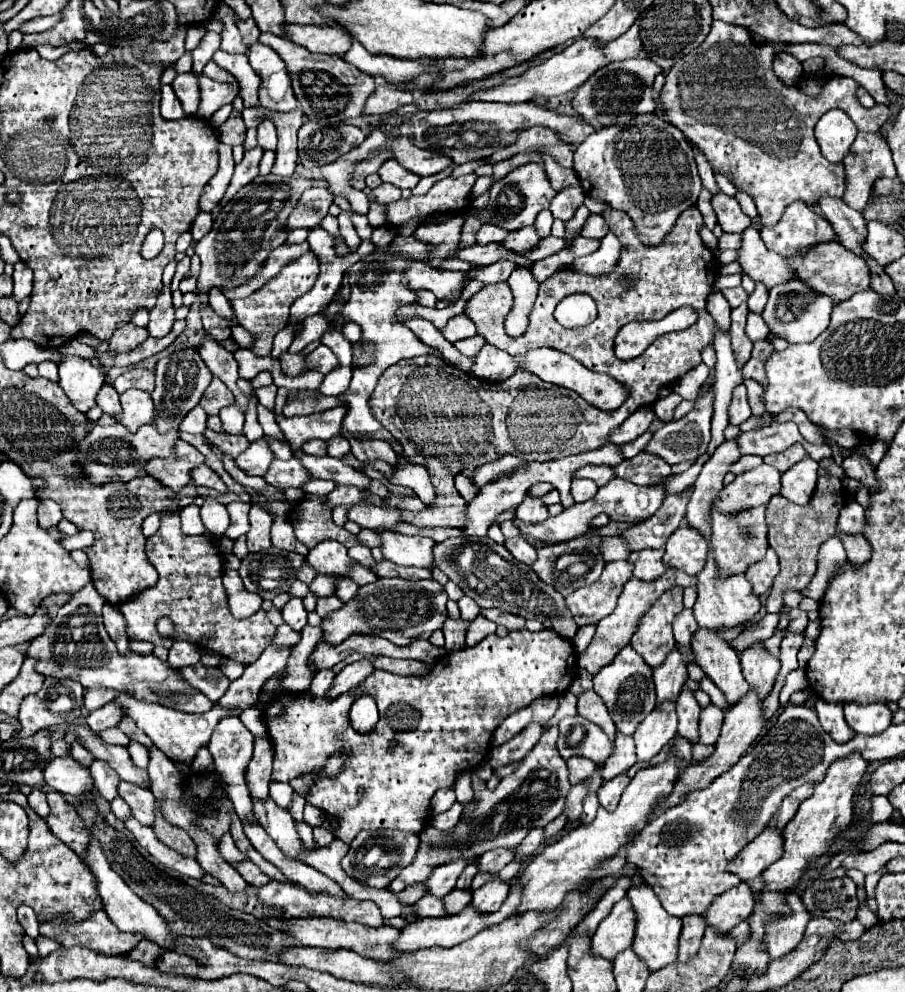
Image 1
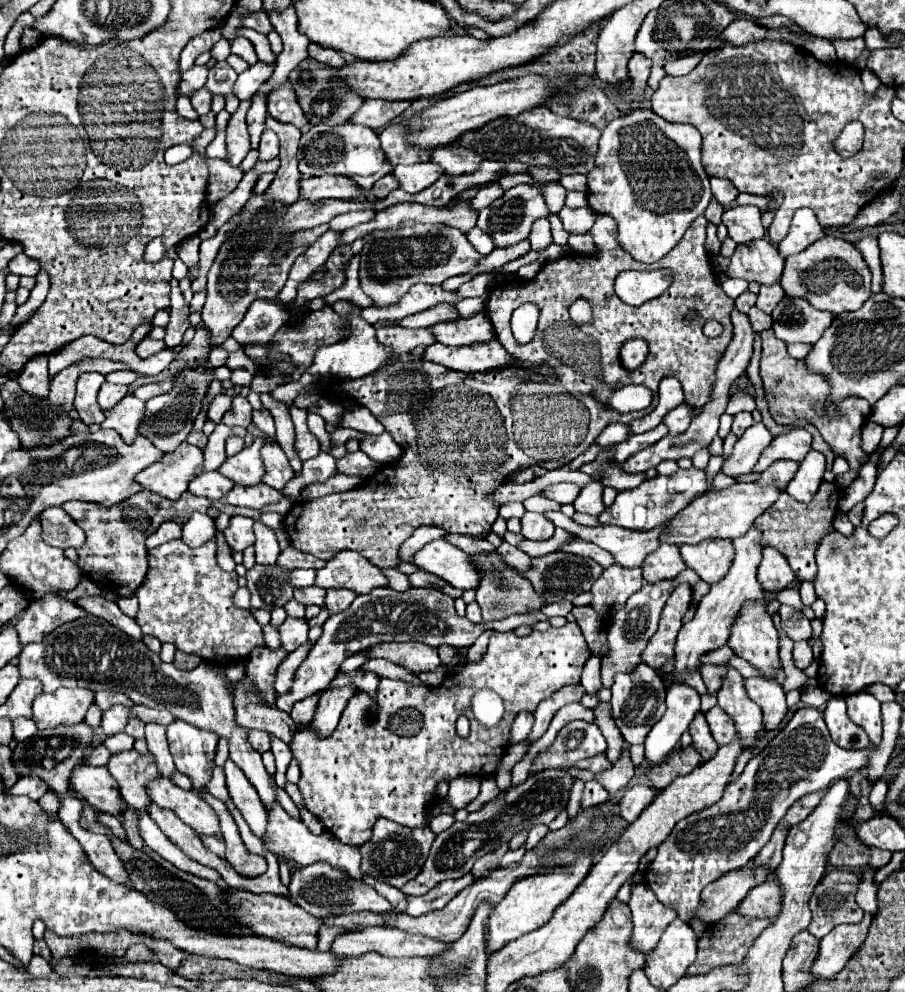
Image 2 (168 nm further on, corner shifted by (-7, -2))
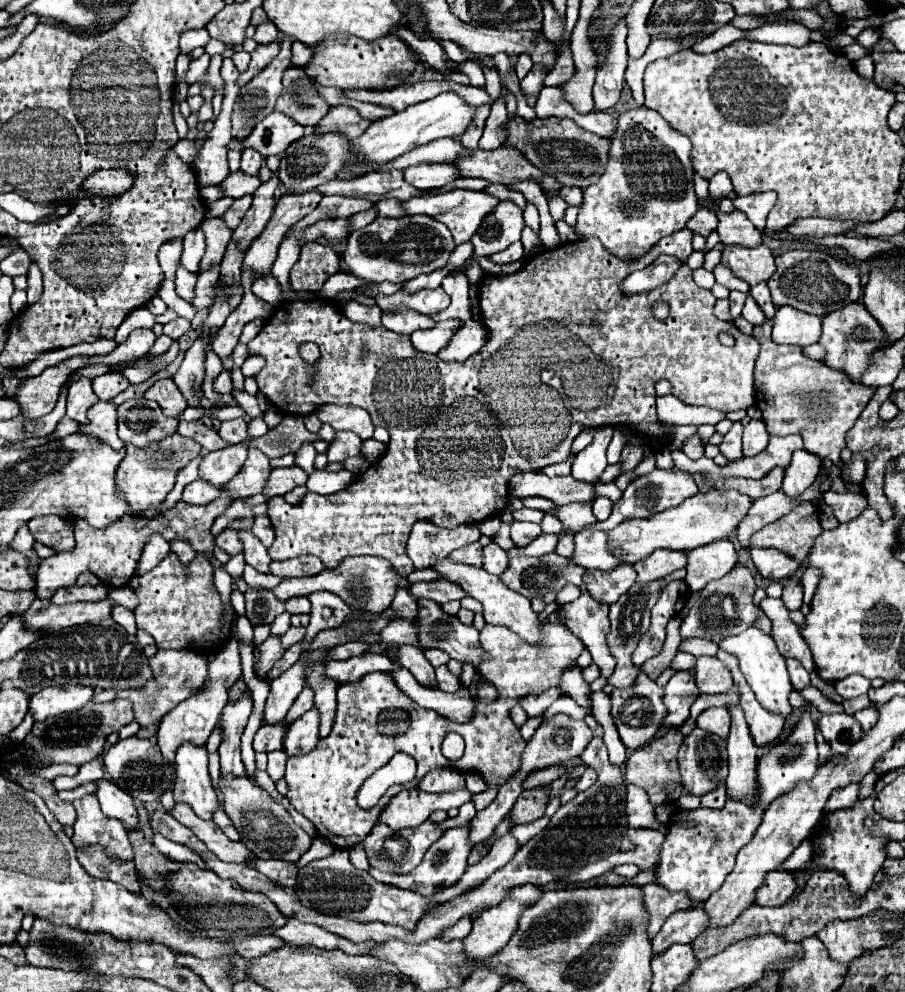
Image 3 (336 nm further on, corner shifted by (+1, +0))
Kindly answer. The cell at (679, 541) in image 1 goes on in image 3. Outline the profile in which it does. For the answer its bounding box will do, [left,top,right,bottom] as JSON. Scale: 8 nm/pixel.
[686,540,740,592]

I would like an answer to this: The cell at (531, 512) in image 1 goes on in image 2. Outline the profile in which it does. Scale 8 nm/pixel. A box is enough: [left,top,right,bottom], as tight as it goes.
[522,512,554,540]

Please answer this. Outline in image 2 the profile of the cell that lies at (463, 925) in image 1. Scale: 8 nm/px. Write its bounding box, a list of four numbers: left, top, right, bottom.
[332,928,448,958]

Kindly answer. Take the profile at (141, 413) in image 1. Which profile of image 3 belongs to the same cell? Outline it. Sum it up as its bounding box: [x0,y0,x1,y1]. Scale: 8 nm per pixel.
[78,402,124,450]

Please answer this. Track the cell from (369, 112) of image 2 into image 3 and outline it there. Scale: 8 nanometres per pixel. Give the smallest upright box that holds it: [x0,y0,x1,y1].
[314,106,368,138]

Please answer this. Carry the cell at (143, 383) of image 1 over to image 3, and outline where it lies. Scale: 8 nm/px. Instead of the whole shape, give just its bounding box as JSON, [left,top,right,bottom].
[144,378,188,418]

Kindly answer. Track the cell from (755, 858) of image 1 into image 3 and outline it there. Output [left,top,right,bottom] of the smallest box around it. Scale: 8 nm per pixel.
[652,904,708,954]

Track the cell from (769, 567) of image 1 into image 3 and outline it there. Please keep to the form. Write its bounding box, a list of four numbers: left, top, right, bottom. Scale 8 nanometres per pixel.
[750,548,802,580]

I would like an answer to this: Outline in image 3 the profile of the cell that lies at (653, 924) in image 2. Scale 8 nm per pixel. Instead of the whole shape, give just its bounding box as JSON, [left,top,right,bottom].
[642,880,700,938]

